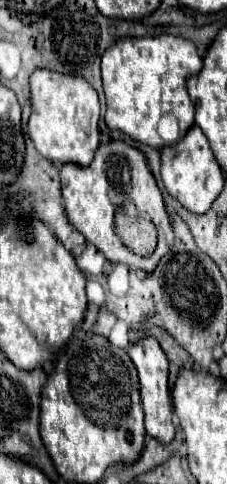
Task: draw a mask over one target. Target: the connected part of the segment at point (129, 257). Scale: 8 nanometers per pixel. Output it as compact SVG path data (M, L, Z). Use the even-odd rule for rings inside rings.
M111 140L97 148L97 154L95 154L95 160L91 162L91 166L65 164L61 168L61 192L63 192L63 202L65 202L65 212L67 212L69 222L109 262L123 262L129 268L143 268L147 272L153 272L157 268L159 260L171 250L171 246L173 246L171 220L165 210L161 190L157 188L157 182L147 166L147 160L137 148L133 148L121 140ZM117 204L123 208L127 204L133 204L137 212L141 212L141 210L151 212L151 222L155 224L155 230L157 230L157 248L151 256L139 258L137 254L127 250L123 246L123 242L119 240L119 236L113 232Z

